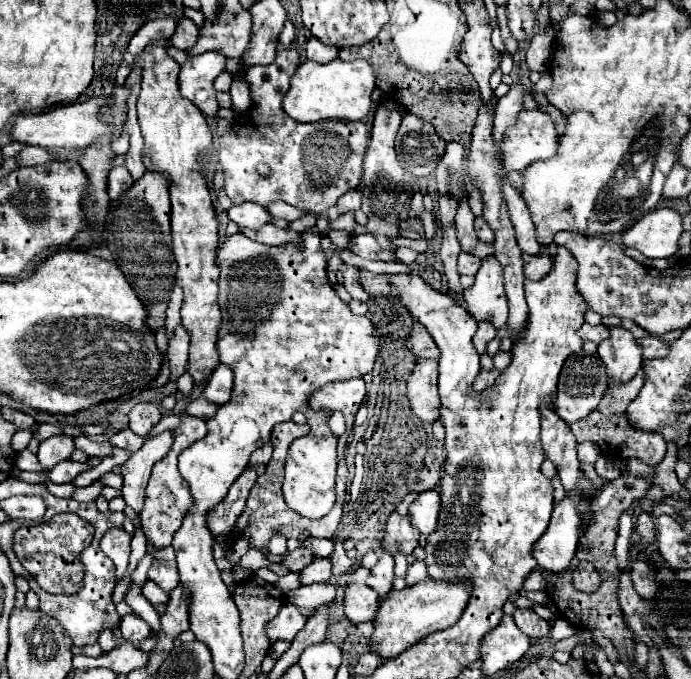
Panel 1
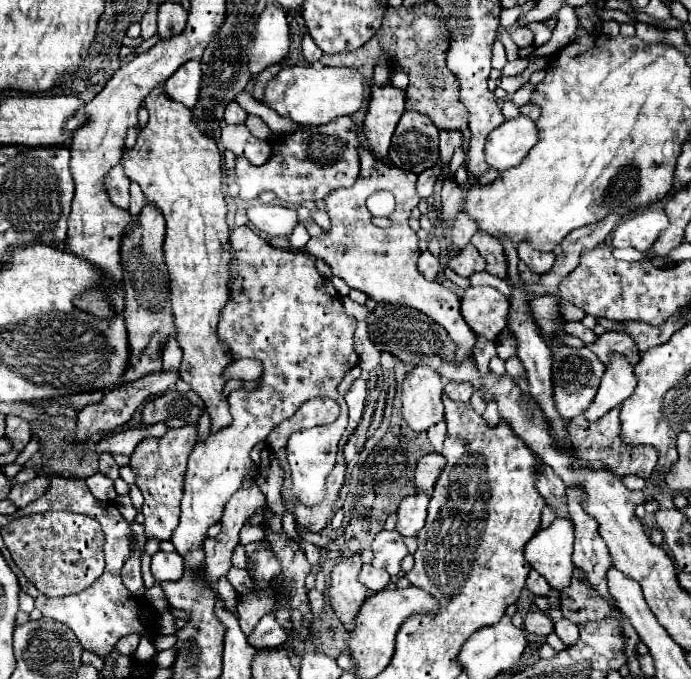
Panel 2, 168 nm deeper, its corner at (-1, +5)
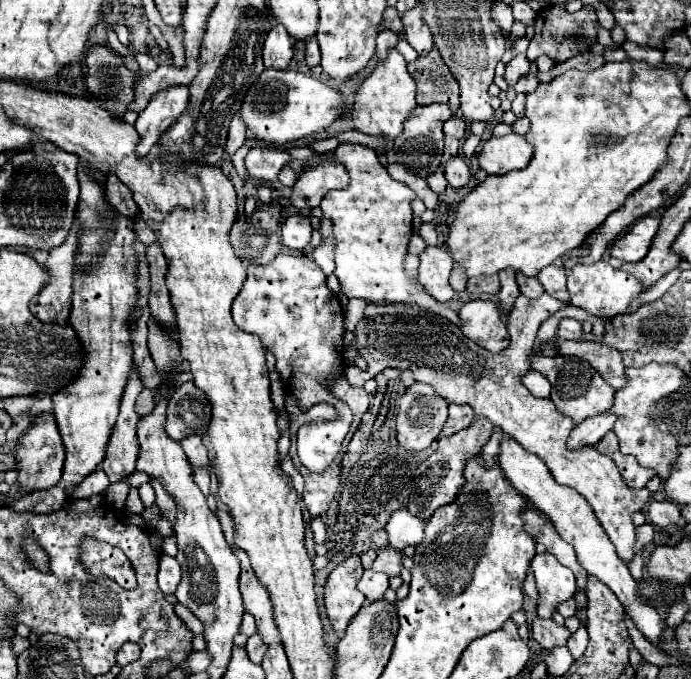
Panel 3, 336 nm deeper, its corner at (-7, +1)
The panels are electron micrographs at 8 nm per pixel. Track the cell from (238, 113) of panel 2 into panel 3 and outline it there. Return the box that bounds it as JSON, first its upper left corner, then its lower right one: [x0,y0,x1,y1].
[227,115,247,155]

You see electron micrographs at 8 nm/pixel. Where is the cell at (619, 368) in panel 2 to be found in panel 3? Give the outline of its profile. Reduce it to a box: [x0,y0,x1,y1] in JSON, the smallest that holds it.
[569,411,617,447]

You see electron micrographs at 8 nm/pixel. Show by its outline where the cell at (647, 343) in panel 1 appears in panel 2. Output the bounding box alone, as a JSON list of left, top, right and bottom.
[589,331,639,367]

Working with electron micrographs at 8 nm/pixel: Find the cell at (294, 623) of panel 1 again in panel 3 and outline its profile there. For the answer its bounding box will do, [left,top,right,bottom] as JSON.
[245,633,267,663]

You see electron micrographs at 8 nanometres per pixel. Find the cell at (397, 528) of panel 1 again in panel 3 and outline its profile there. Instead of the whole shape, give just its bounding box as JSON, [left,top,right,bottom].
[371,545,403,577]

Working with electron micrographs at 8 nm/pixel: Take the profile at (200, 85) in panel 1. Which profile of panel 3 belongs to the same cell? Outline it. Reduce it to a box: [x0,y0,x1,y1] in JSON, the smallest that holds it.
[135,85,189,155]

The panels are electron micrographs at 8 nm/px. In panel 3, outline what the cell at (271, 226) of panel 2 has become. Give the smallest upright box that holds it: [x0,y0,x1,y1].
[281,215,311,251]

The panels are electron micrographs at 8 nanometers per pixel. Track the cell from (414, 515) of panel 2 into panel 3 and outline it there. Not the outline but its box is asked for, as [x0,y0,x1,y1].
[385,509,425,549]

